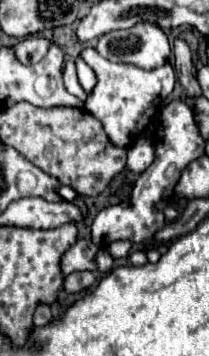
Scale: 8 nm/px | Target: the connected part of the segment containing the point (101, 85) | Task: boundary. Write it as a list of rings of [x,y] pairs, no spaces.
[[[85,48],[81,52],[81,58],[97,74],[97,86],[91,90],[91,94],[85,102],[85,110],[101,120],[109,140],[115,146],[127,148],[129,144],[133,144],[133,140],[137,136],[143,134],[139,130],[143,130],[147,110],[161,106],[161,102],[173,92],[173,86],[177,80],[173,66],[167,62],[165,66],[155,68],[151,72],[141,72],[139,68],[135,68],[131,64],[113,64],[109,60],[105,60],[103,56],[99,56],[99,52],[95,48]]]

